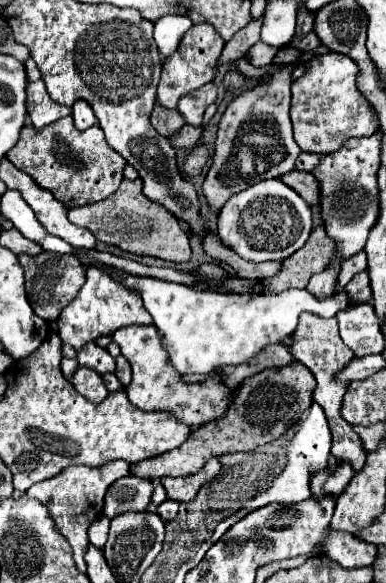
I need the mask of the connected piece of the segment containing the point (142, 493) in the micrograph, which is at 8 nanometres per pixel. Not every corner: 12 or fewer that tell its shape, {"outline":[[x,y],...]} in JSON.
{"outline":[[125,476],[107,490],[103,514],[147,510],[151,480]]}

